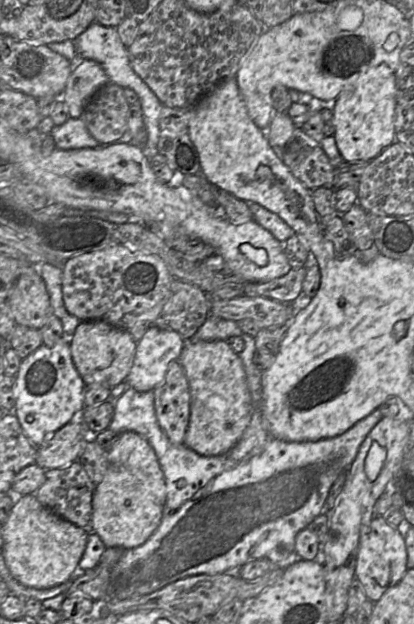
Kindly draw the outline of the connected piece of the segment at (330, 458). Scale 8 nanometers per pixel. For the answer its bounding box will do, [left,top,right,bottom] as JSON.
[104,315,383,603]

